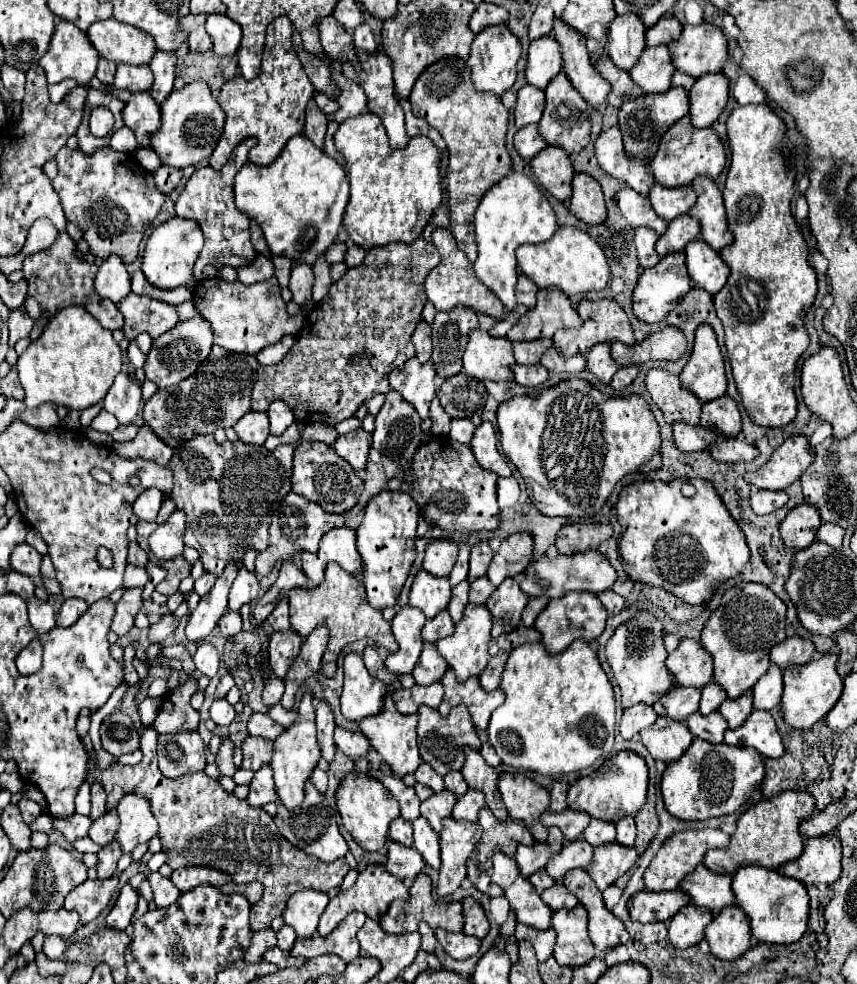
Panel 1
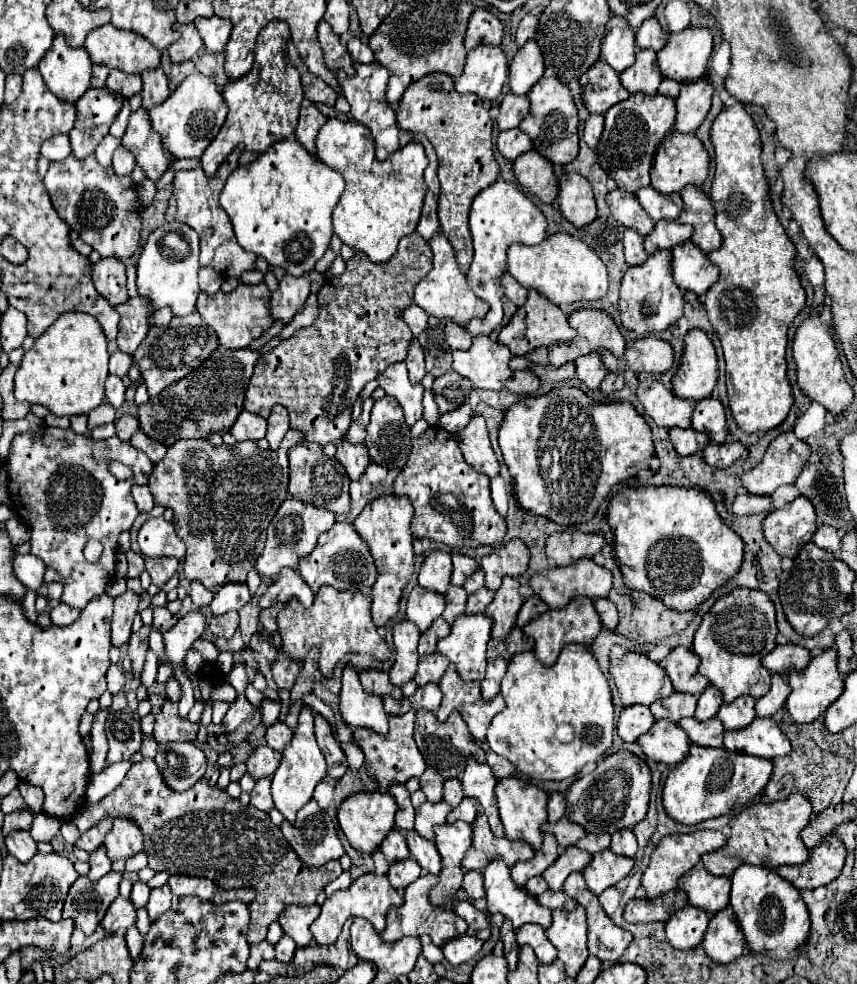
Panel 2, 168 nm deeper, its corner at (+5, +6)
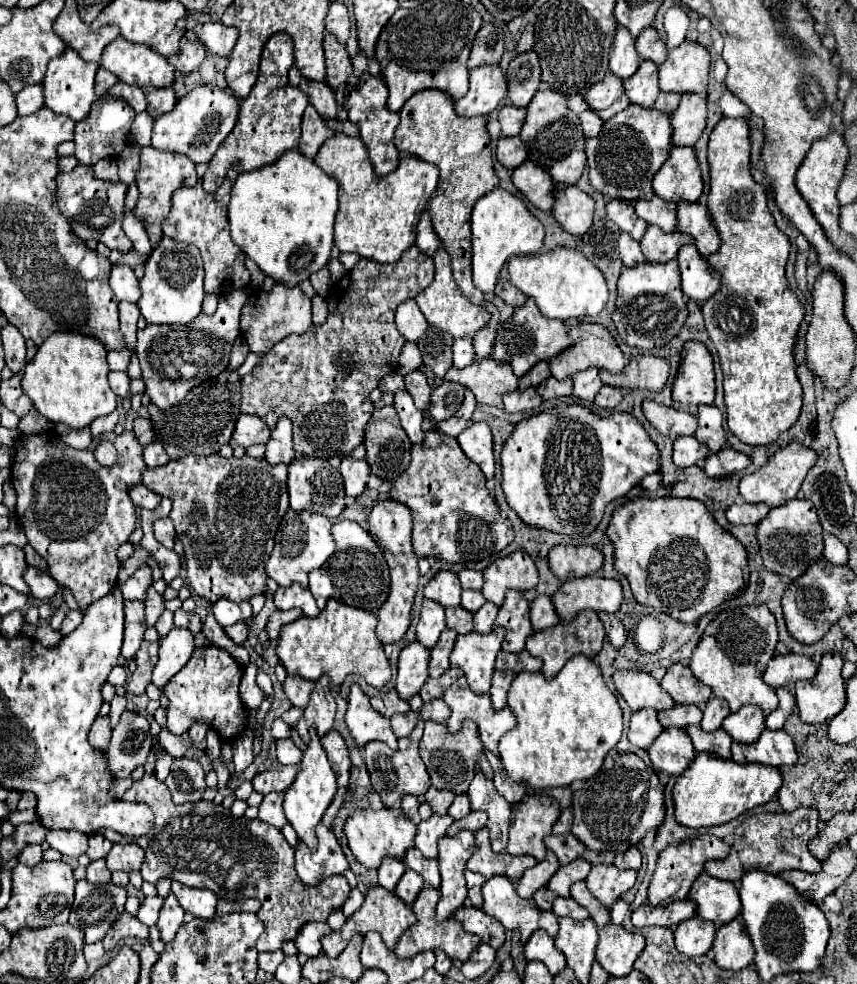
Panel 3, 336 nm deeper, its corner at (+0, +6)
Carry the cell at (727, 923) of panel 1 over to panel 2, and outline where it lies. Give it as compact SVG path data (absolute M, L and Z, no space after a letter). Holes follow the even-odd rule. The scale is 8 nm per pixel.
M731 906L723 908L709 920L709 928L705 932L705 938L701 942L707 956L713 962L727 964L737 960L743 954L745 936L741 932L741 926L737 924L737 918L731 910Z

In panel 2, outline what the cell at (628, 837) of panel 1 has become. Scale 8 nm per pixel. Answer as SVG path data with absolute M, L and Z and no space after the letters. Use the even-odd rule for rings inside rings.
M625 828L625 830L621 830L621 832L615 832L615 834L613 834L613 840L611 840L611 850L613 850L615 854L633 858L635 852L637 852L635 834L633 834L629 828Z

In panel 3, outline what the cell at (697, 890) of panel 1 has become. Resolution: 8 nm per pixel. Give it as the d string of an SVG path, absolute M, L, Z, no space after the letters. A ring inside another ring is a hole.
M702 872L690 888L688 898L696 902L698 916L714 922L718 928L734 920L740 912L740 896L734 884L722 882L718 878Z

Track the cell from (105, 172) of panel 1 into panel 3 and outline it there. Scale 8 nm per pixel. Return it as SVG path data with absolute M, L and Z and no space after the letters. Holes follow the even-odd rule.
M78 164L70 174L58 176L58 206L80 240L94 238L96 242L106 244L110 250L128 252L132 250L132 242L122 232L122 218L124 218L122 208L124 208L126 190L128 190L126 184L122 182L112 184L98 180L92 172L92 166Z

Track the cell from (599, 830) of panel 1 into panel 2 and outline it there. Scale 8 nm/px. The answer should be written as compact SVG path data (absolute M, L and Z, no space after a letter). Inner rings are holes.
M587 832L585 838L581 838L577 842L577 848L587 850L589 854L597 854L597 852L609 848L609 840L611 840L609 834L591 834L591 832Z

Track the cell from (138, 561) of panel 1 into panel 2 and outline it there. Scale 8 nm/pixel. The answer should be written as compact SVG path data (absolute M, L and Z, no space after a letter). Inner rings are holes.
M129 550L129 552L125 552L125 556L127 556L127 562L129 562L129 572L127 572L127 578L133 578L133 576L139 576L139 574L141 574L141 572L145 570L141 554L137 554L137 552Z

